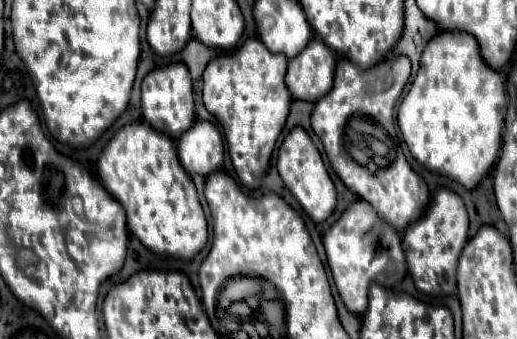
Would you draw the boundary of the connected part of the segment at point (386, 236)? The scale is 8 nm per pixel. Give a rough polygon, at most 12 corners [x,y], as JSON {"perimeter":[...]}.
{"perimeter":[[364,200],[324,234],[336,290],[366,312],[370,282],[406,276],[398,232]]}

